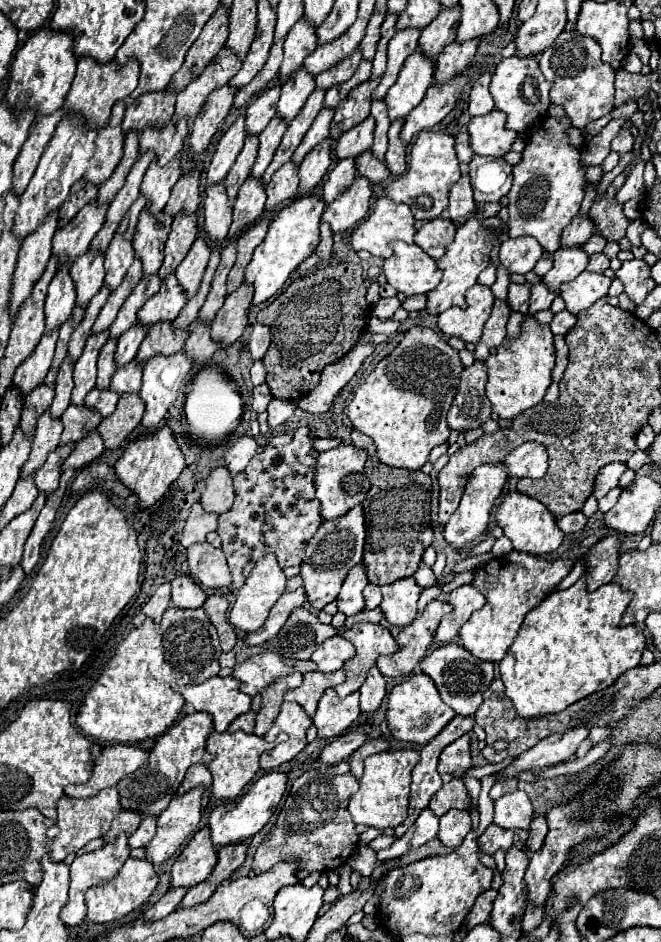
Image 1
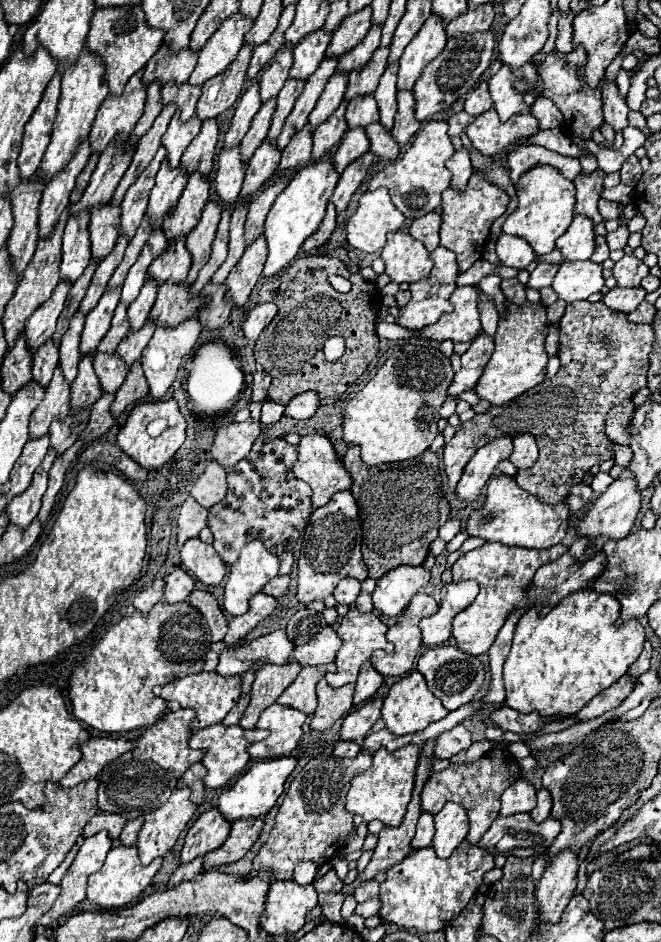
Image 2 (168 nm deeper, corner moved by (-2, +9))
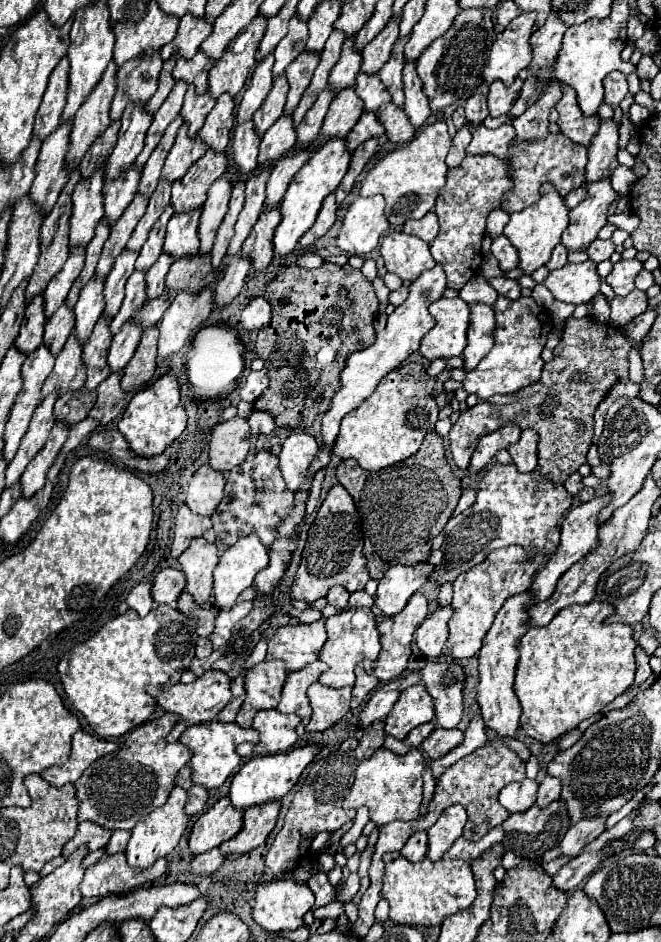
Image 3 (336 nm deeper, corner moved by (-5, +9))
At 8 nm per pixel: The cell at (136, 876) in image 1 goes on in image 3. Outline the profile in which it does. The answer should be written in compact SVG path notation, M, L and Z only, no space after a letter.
M123 852L107 854L85 870L85 878L79 890L85 898L131 892L133 888L139 888L145 882L153 882L155 878L159 878L165 872L165 866L165 858L159 858L151 868L139 870L127 864Z

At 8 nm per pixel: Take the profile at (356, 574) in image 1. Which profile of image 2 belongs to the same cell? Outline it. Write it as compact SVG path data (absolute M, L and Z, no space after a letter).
M344 578L344 580L340 580L338 586L334 588L334 598L336 598L336 602L354 606L358 592L360 592L360 582L354 580L354 578Z

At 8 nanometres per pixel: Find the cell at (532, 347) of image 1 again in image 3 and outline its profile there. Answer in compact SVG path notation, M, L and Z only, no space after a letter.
M499 296L495 306L495 346L491 352L477 364L477 368L465 374L463 388L469 394L477 394L481 400L489 400L495 394L515 394L521 388L537 382L543 372L541 350L545 346L545 338L551 332L551 318L545 308L537 306L533 298L517 298L509 300Z

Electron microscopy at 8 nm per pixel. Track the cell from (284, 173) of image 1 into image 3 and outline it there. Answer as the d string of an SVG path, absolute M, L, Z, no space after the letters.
M325 88L321 94L319 94L319 98L317 98L317 102L311 106L311 110L307 112L307 116L305 116L305 120L297 126L297 144L299 146L303 146L303 148L309 148L315 140L317 140L317 136L319 136L319 130L321 130L321 124L323 124L323 118L325 118L325 114L327 114L327 108L329 108L329 104L331 104L331 100L333 100L333 92L331 92L331 88Z

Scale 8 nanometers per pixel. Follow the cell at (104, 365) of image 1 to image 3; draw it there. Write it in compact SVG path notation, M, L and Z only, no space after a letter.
M133 272L127 280L127 288L125 288L125 300L123 306L119 310L119 314L111 320L109 328L111 334L117 334L125 322L129 322L145 304L145 274L143 272Z

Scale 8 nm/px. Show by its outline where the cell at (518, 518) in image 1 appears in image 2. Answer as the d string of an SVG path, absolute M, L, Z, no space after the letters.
M500 474L492 478L486 486L486 502L480 512L476 508L468 522L466 522L466 534L478 536L486 542L500 542L504 546L526 546L526 548L550 548L558 542L562 542L568 526L568 504L542 504L536 496L530 496L526 490L522 490L512 476Z

